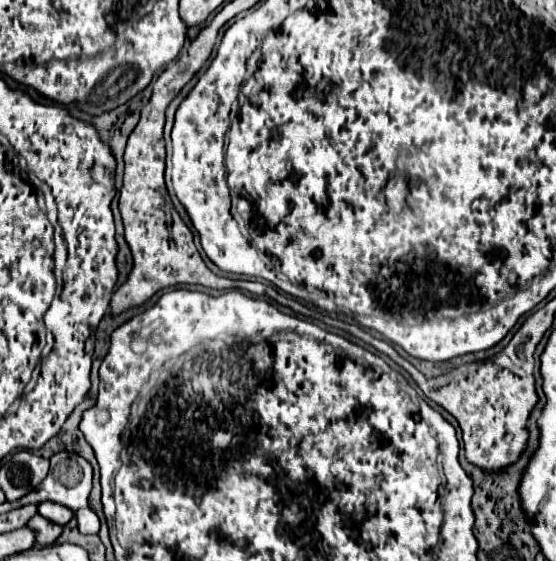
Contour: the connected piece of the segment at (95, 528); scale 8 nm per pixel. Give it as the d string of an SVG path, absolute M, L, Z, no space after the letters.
M91 508L77 510L75 518L77 518L81 534L97 534L99 532L99 518L97 518L97 514Z

